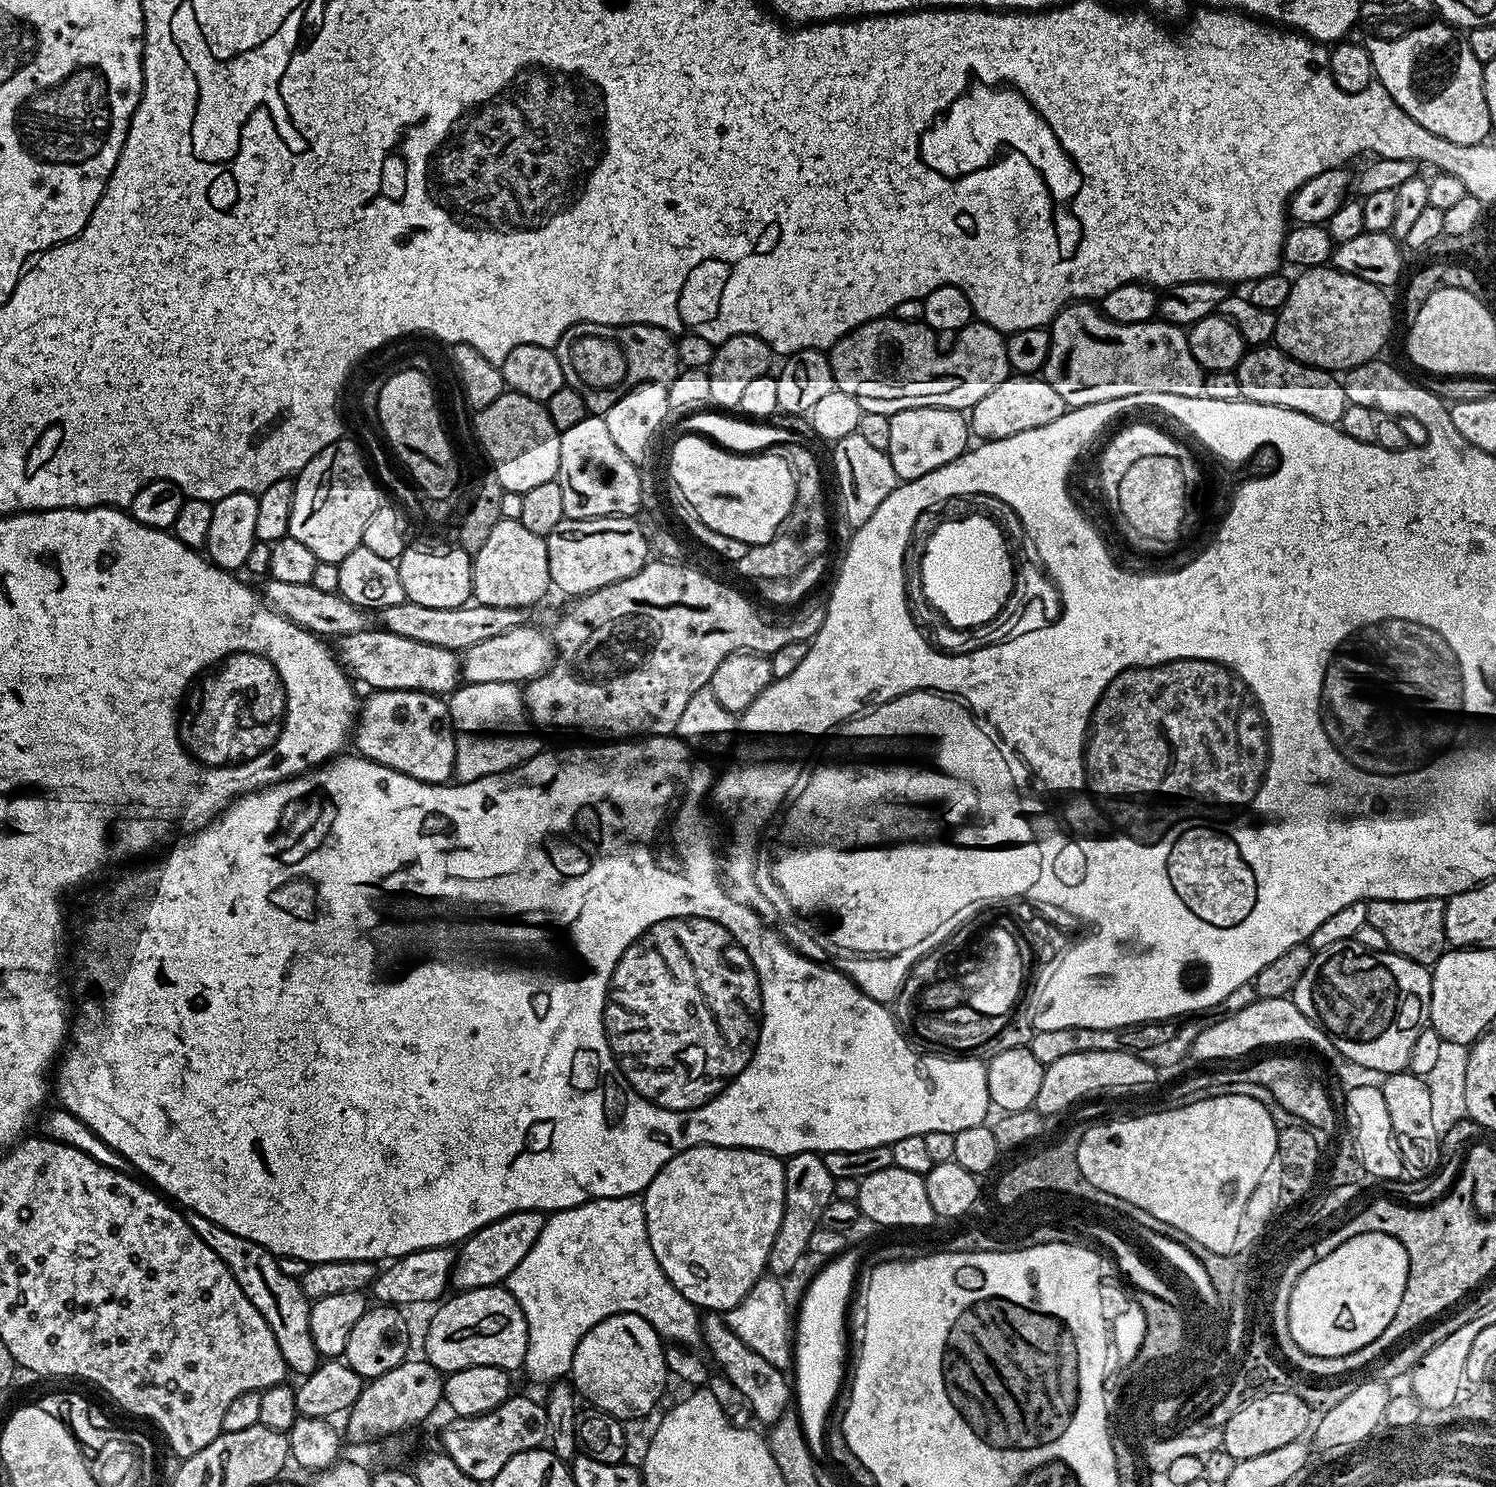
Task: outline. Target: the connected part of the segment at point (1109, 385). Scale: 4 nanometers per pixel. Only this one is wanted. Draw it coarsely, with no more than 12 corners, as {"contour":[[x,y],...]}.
{"contour":[[1095,303],[1052,319],[1043,379],[1068,408],[1202,396],[1187,331]]}

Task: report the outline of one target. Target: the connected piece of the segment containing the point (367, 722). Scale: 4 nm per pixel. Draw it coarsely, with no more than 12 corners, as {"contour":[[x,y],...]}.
{"contour":[[371,691],[352,744],[427,784],[455,773],[447,701]]}

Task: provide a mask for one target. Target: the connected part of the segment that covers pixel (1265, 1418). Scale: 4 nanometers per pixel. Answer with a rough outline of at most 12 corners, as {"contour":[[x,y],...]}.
{"contour":[[1296,1390],[1245,1399],[1222,1427],[1237,1461],[1301,1439],[1314,1412]]}

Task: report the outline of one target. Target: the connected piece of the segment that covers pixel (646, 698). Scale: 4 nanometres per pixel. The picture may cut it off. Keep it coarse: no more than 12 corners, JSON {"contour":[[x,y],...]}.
{"contour":[[685,562],[577,596],[537,729],[675,733],[735,652],[811,641]]}

